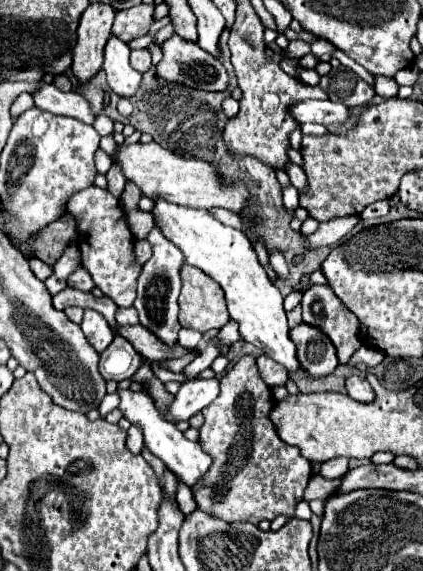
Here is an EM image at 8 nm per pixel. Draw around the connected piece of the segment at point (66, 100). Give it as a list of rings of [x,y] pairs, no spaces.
[[[41,81],[37,85],[37,89],[31,93],[31,97],[33,97],[35,105],[43,111],[49,111],[49,113],[55,113],[55,115],[77,117],[77,119],[81,119],[83,123],[89,123],[89,125],[93,123],[95,113],[89,109],[89,103],[73,91],[65,93],[65,91],[59,91],[53,83]]]

